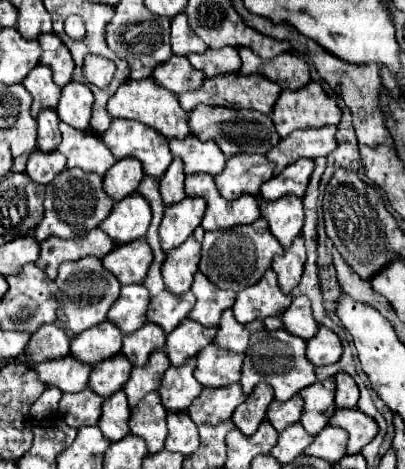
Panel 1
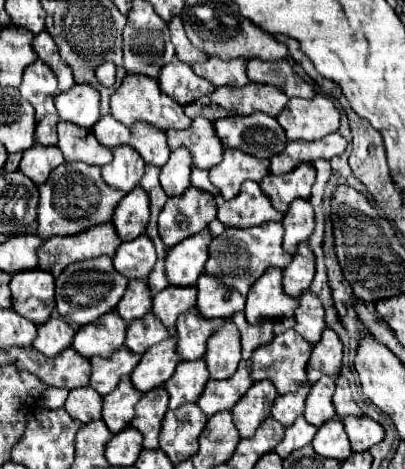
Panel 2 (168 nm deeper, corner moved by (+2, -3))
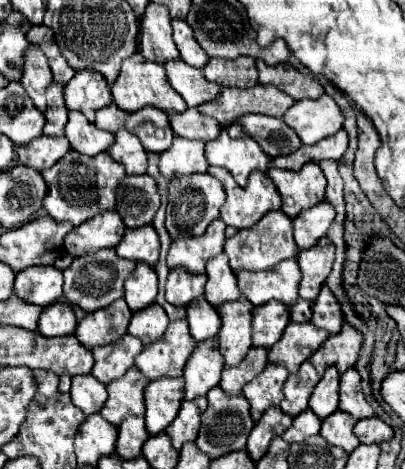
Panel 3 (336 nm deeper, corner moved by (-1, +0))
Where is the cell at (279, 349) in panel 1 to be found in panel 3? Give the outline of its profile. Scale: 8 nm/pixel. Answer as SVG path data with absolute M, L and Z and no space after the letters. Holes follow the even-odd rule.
M290 322L282 338L270 348L268 360L272 364L286 366L290 374L298 372L300 364L306 358L310 358L316 352L316 348L320 348L328 340L328 336L330 332L320 330L310 322L302 322L302 324Z

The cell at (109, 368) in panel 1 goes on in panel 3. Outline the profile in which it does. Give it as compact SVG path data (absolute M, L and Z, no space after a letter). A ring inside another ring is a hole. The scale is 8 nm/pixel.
M130 334L122 336L120 340L116 340L112 344L94 348L92 354L94 354L96 362L94 362L92 374L102 384L108 384L108 382L120 378L134 364L134 358L142 352L142 348L144 348L142 342Z

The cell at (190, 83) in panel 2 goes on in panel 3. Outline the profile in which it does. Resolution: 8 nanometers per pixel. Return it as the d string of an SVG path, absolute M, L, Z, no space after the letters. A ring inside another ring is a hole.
M182 58L168 60L164 64L164 68L166 68L166 74L168 74L170 86L186 100L188 106L206 104L206 102L214 100L222 90L220 84L208 82L200 68L188 66Z

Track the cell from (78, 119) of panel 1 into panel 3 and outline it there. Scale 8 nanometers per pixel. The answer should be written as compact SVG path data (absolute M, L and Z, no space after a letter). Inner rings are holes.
M78 70L64 88L64 100L68 110L82 112L88 120L94 120L94 112L112 102L112 92L100 72Z

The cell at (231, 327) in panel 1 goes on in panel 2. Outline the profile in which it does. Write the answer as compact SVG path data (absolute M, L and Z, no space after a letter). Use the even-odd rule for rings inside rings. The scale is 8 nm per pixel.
M237 313L231 317L231 321L237 325L241 333L241 349L243 349L243 359L247 361L251 351L257 349L259 345L265 345L273 339L273 323L261 323L261 325L249 325L245 321L243 313Z

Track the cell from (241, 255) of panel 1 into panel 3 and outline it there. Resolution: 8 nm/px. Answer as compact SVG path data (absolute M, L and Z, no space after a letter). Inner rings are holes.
M272 210L262 216L252 228L240 230L234 238L226 240L224 252L230 258L230 266L234 270L248 268L248 270L266 270L272 272L278 262L296 256L300 250L296 248L296 242L292 240L292 218L284 216L282 210Z

